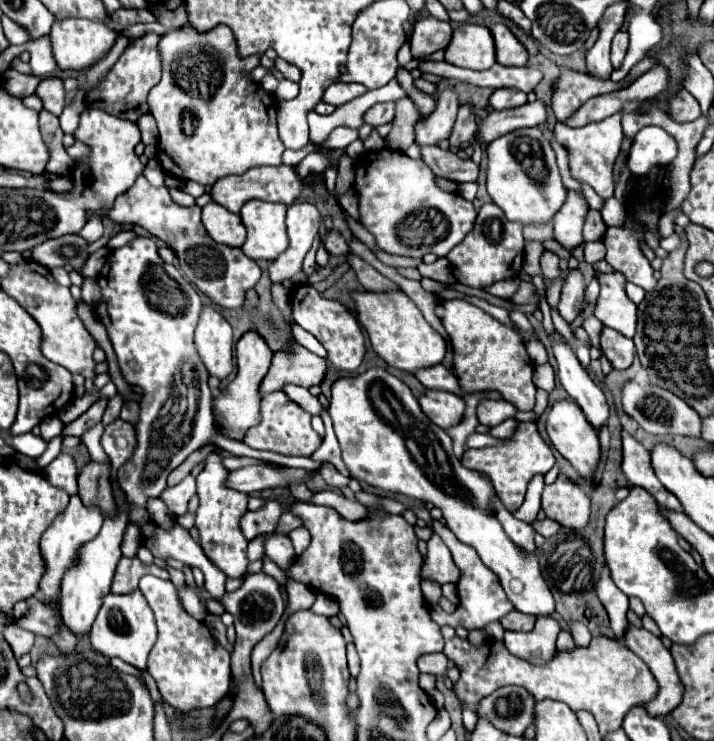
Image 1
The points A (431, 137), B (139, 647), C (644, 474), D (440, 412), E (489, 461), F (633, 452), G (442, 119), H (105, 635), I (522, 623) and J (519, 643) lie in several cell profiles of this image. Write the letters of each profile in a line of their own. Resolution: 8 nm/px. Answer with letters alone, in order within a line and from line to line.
A G
B H
C F
D
E
I
J

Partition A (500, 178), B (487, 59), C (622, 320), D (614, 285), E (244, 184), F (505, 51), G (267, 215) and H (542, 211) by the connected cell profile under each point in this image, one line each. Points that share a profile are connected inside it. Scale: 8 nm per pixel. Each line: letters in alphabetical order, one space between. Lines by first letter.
A H
B
C D
E
F
G

